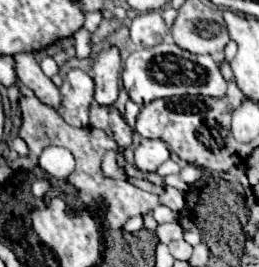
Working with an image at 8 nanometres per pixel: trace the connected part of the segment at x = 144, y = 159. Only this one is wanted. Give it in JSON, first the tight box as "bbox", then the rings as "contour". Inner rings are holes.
{"bbox":[134,139,170,173],"contour":[[[140,139],[138,147],[134,149],[134,163],[144,173],[154,173],[168,157],[170,149],[162,139]]]}

